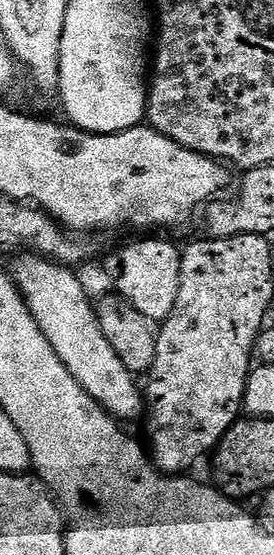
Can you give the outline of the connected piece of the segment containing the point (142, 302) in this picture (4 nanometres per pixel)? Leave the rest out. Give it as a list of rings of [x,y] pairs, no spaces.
[[[150,235],[147,241],[134,241],[118,249],[106,261],[106,273],[114,280],[113,288],[128,299],[140,315],[149,321],[161,323],[176,307],[176,295],[180,291],[180,263],[182,249],[170,241],[157,241]]]

